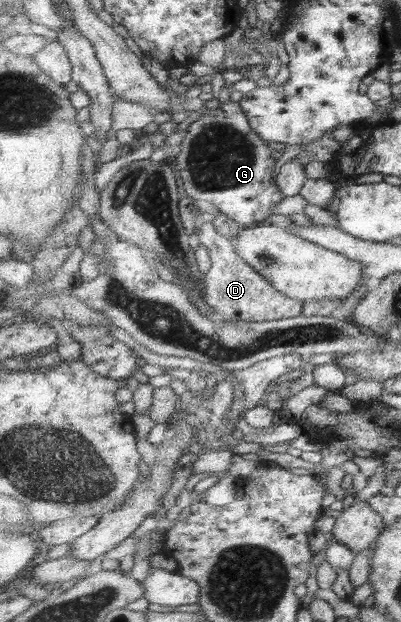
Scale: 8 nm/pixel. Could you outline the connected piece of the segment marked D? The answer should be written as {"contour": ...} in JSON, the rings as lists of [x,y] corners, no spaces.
{"contour":[[[201,222],[197,234],[200,244],[210,248],[213,263],[201,284],[204,300],[214,312],[219,313],[222,319],[265,322],[294,318],[302,314],[304,301],[282,293],[264,276],[252,269],[250,264],[236,252],[233,240],[222,235],[213,222]]]}

